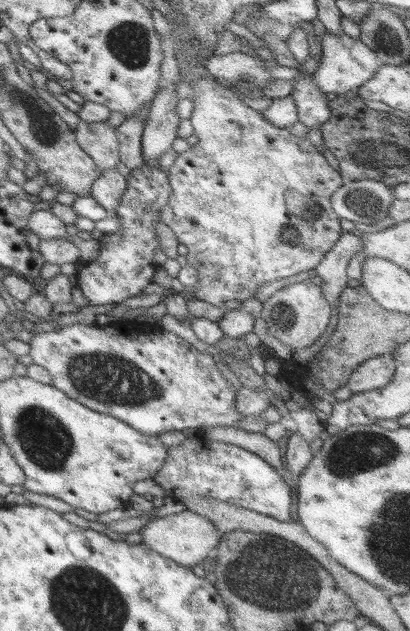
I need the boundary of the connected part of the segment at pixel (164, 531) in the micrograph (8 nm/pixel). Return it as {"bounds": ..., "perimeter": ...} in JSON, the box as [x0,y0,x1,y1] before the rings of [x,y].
{"bounds":[138,509,219,568],"perimeter":[[[187,509],[161,518],[155,517],[149,520],[144,527],[142,526],[138,533],[141,535],[141,543],[144,543],[147,549],[187,568],[201,564],[203,559],[207,557],[207,553],[216,547],[219,536],[213,524]]]}

